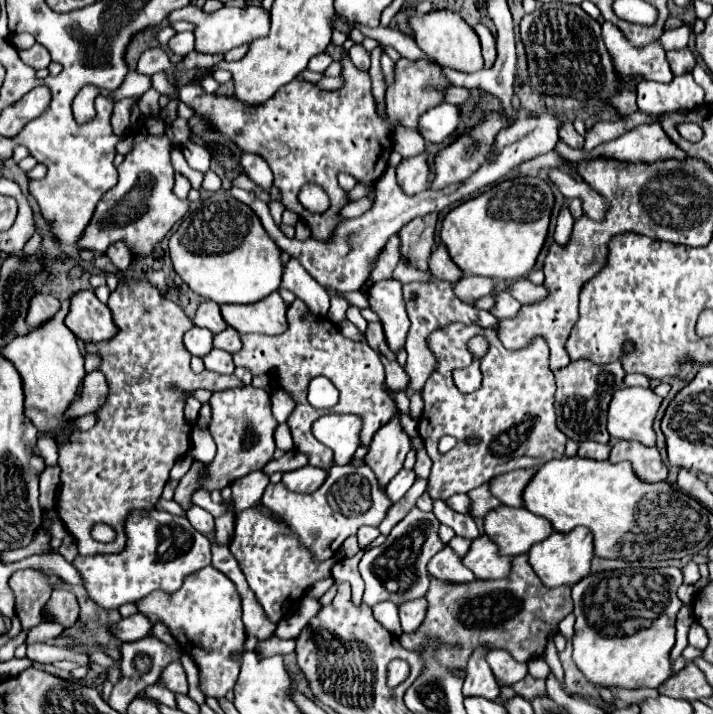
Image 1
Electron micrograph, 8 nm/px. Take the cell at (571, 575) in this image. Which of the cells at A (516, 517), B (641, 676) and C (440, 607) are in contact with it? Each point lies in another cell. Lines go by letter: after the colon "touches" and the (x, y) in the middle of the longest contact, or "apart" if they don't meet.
A: touches (538, 541)
B: touches (579, 581)
C: touches (540, 579)

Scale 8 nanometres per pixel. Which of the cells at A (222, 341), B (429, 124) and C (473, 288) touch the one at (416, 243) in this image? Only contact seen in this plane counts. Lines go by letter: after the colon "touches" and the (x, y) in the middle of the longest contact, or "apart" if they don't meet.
A: apart
B: apart
C: apart

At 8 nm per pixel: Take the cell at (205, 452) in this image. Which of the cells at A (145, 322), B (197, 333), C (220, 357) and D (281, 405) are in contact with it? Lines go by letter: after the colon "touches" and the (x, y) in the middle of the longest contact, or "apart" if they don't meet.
A: touches (189, 440)
B: apart
C: apart
D: apart

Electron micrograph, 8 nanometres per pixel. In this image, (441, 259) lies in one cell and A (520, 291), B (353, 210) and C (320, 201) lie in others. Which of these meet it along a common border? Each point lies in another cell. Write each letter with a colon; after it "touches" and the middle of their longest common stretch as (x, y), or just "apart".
A: apart
B: apart
C: apart

